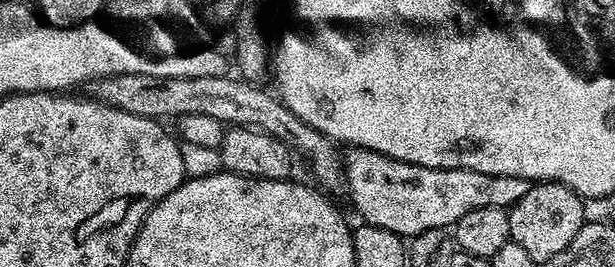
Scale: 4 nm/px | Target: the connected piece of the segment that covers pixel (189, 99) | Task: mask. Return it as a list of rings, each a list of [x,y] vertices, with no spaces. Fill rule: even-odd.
[[[125,74],[124,76],[112,76],[100,78],[96,82],[89,83],[88,94],[93,101],[103,102],[106,106],[120,108],[124,112],[132,112],[132,116],[144,116],[155,120],[177,120],[184,116],[212,116],[220,120],[227,127],[245,126],[247,130],[258,130],[262,134],[272,136],[286,145],[299,159],[306,158],[310,170],[314,173],[313,181],[323,191],[341,191],[344,186],[344,171],[340,150],[330,139],[325,138],[319,130],[313,130],[308,124],[304,124],[293,114],[288,107],[266,90],[261,90],[261,85],[243,80],[241,77],[223,76],[221,78],[152,78],[143,74]]]

